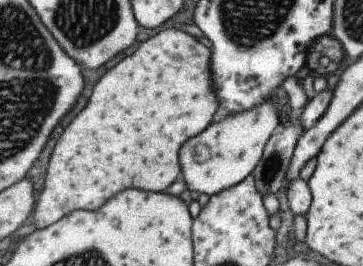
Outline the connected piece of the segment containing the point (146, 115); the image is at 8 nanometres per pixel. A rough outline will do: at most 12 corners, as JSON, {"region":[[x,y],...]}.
{"region":[[168,28],[101,75],[62,131],[44,228],[137,187],[218,116],[210,49]]}

